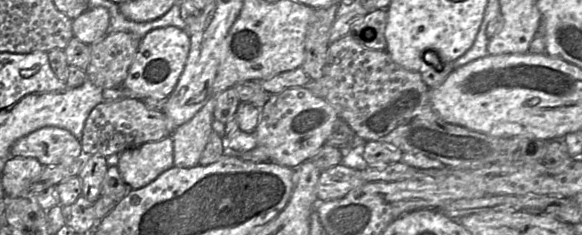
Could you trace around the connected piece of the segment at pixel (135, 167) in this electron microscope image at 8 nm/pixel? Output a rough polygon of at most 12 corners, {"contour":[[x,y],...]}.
{"contour":[[171,136],[123,151],[118,163],[131,190],[174,166]]}

